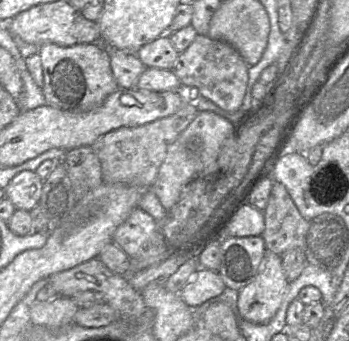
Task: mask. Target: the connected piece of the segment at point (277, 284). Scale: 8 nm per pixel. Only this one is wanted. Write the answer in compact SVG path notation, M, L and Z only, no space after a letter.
M266 249L258 273L238 291L239 315L252 323L267 323L277 312L288 283L281 256Z

